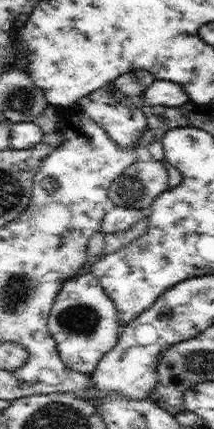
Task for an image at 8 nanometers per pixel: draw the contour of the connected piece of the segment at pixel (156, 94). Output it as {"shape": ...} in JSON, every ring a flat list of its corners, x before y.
{"shape":[[155,80,142,93,142,101,149,107,164,105,165,107,185,106,190,103,182,85,167,80]]}

